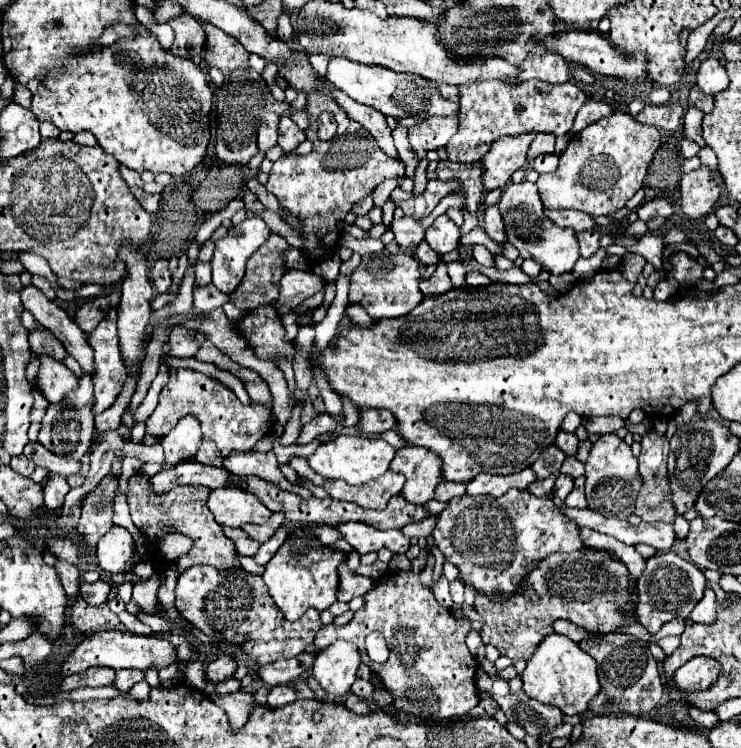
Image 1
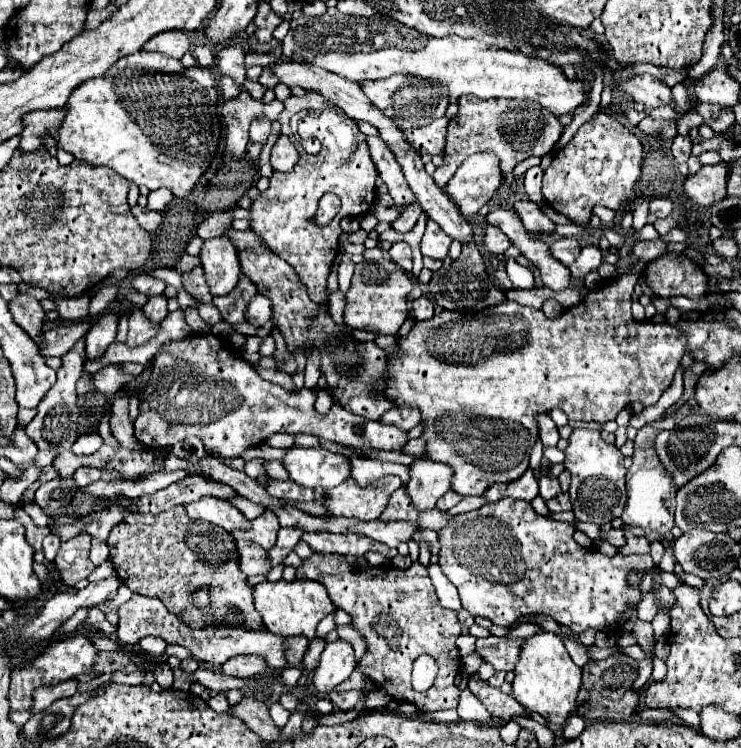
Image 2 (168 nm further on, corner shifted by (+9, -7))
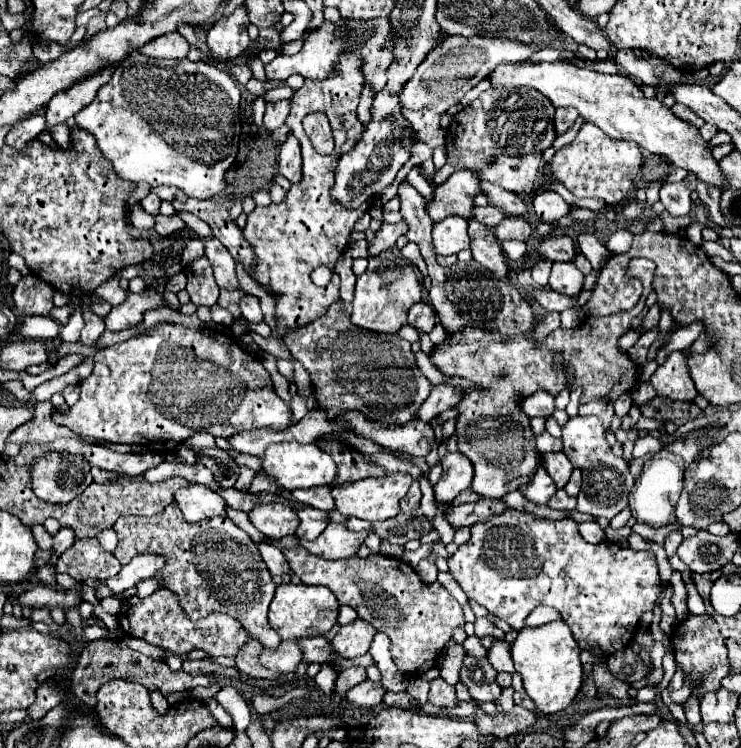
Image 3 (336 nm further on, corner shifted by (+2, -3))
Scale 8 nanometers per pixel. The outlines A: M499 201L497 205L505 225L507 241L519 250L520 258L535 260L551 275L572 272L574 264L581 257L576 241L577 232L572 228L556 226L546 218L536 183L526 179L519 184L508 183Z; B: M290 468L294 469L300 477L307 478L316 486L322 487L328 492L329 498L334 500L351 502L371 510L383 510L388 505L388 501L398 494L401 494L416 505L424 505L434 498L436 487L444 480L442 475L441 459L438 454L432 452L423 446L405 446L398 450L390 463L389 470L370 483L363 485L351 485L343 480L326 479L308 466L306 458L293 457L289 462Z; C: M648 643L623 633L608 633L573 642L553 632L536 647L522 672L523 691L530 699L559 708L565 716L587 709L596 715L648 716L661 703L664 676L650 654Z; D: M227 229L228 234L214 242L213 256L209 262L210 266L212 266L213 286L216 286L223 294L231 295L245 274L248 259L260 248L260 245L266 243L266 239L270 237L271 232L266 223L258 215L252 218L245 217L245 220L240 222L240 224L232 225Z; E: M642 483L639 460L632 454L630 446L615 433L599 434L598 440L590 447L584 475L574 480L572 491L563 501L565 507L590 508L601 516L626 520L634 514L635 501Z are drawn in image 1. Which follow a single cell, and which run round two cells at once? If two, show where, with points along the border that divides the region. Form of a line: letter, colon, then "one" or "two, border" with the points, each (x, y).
A: one
B: two, border (389, 470), (397, 471), (405, 478), (400, 490), (401, 492)
C: two, border (579, 643), (594, 660), (599, 683), (597, 693), (587, 703), (588, 708)
D: one
E: two, border (584, 475), (584, 497), (587, 507)

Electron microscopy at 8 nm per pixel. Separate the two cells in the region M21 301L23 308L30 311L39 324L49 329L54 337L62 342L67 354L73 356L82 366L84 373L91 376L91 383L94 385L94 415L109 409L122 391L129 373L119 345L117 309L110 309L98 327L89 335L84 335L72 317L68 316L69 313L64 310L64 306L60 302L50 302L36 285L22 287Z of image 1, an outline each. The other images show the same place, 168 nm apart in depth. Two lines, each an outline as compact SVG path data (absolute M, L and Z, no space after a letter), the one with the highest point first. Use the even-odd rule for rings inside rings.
M36 285L22 287L21 301L23 308L30 311L39 324L49 329L54 337L62 342L67 354L77 360L84 373L93 376L93 348L90 347L87 335L84 335L72 317L68 316L64 306L60 302L50 302Z
M110 309L98 327L87 335L95 354L95 372L91 376L94 415L105 412L114 404L129 373L120 350L117 318L117 309Z

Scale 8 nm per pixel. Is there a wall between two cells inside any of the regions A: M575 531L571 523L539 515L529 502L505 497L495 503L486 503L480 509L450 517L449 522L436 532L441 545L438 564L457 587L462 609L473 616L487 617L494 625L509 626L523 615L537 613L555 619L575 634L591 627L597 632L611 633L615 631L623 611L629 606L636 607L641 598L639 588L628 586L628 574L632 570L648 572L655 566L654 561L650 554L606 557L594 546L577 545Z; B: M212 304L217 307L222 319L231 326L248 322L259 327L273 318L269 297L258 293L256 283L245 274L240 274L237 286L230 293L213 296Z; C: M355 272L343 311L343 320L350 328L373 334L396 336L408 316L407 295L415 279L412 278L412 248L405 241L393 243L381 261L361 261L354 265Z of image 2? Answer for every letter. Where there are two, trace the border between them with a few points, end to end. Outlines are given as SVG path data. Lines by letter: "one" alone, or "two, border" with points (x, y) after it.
A: one
B: two, border (257, 292), (250, 299), (247, 306), (248, 321)
C: two, border (386, 256), (398, 265), (410, 274)

